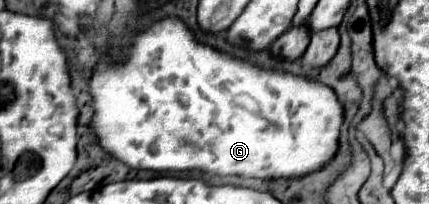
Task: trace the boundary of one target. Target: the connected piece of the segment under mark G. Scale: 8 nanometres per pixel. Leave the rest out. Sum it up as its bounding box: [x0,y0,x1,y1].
[90,17,342,179]

